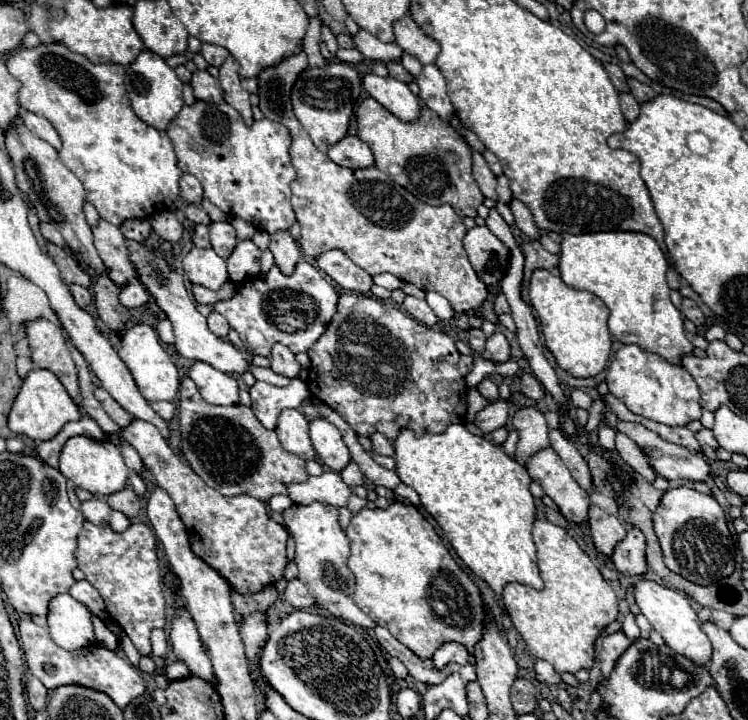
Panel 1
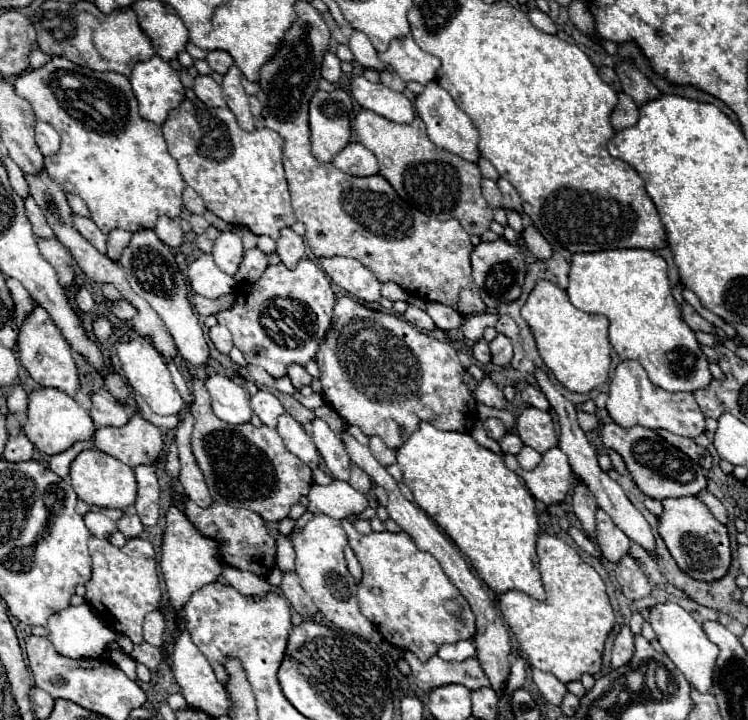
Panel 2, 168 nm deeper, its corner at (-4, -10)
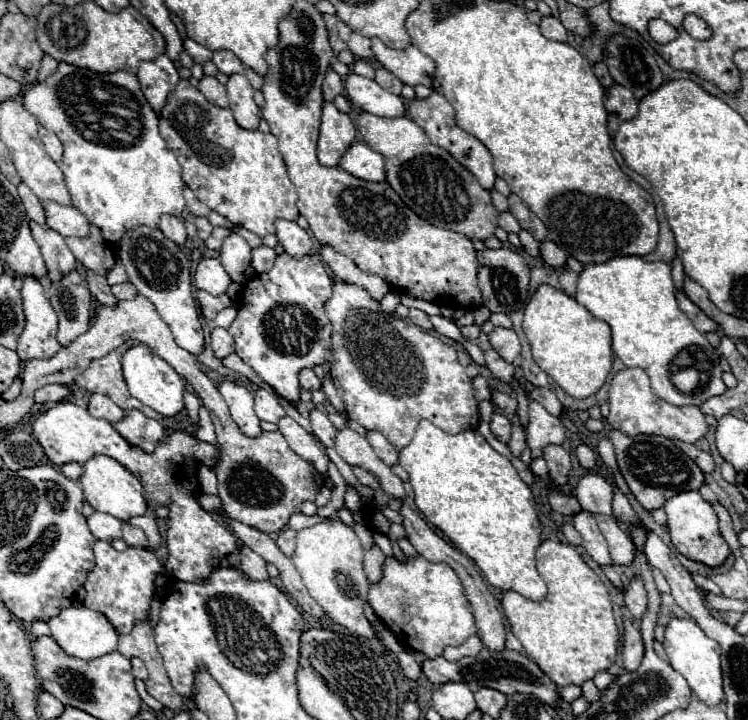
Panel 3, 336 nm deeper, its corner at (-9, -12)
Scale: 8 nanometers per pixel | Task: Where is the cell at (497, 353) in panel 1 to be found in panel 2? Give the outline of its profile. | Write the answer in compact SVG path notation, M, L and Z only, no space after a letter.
M497 334L495 340L489 342L491 348L491 356L493 356L493 364L497 366L507 366L509 360L513 358L513 348L511 348L511 340L505 334Z

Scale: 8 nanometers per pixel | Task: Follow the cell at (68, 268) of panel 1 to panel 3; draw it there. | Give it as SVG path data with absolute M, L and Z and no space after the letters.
M30 222L32 228L32 236L38 242L44 262L48 266L48 280L50 282L58 282L62 280L62 276L66 276L68 272L76 270L76 258L70 252L70 248L66 246L66 240L62 234L54 232L54 230L44 230L42 226L38 226L36 222Z

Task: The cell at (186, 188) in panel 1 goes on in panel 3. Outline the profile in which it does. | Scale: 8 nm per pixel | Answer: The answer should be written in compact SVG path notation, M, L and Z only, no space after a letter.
M190 188L184 190L184 198L186 198L188 210L190 210L194 216L208 216L208 214L210 214L210 208L208 208L204 202L200 202Z

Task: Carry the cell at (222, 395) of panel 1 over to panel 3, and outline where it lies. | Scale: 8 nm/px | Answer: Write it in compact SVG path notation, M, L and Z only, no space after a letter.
M228 380L220 382L218 390L220 390L222 398L226 400L226 404L230 408L230 416L238 424L240 432L246 436L258 436L262 432L262 428L260 428L258 416L254 414L254 396L244 386L238 386Z

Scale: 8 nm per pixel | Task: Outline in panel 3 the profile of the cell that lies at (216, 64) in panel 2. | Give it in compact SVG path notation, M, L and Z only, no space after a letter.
M218 50L218 52L214 52L212 62L214 62L216 68L218 68L222 74L226 74L226 76L236 74L236 72L244 72L244 64L242 64L242 62L236 58L236 54L232 54L230 50Z

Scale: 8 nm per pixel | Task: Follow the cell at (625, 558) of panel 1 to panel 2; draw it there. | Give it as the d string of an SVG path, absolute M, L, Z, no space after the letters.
M629 554L617 564L617 582L629 600L641 600L651 592L649 580Z

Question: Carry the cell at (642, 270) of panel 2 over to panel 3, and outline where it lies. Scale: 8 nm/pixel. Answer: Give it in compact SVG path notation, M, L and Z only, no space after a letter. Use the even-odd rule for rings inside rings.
M618 256L602 264L586 264L578 276L576 302L588 308L596 318L608 322L612 328L612 350L626 366L638 366L646 370L652 382L652 392L674 404L702 404L710 396L718 396L726 390L722 384L722 368L718 364L714 346L702 332L694 328L688 316L676 304L676 288L672 284L670 266L666 262L648 262L642 256ZM682 368L696 368L710 378L694 394L684 394L672 384L672 374Z

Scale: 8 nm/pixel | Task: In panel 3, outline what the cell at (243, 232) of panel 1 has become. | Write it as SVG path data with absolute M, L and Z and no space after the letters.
M234 226L234 232L236 234L240 234L252 248L258 248L258 246L262 246L262 238L260 236L256 236L254 232L250 232L250 230L246 230L246 228L240 228L240 226Z

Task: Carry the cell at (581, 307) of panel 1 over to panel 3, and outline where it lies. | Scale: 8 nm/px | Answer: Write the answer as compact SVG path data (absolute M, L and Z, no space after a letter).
M542 284L524 310L524 334L530 342L536 364L556 380L572 398L594 396L606 382L612 368L612 336L610 326L592 316L572 296Z

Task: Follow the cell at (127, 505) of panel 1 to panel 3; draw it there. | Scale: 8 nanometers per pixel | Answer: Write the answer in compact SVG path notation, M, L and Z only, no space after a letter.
M128 522L122 524L122 538L124 538L124 542L128 546L148 546L148 538L146 538L144 530L136 528L136 526L128 524Z

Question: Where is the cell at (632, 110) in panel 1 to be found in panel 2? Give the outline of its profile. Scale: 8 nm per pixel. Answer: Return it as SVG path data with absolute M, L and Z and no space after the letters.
M619 92L619 102L615 106L615 110L611 112L611 126L615 130L623 130L629 126L635 126L639 118L639 108L637 104L623 92Z

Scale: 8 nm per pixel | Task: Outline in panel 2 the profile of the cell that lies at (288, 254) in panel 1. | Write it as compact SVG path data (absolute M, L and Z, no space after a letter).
M281 228L281 236L277 240L277 252L281 256L281 262L287 268L295 268L301 258L305 258L305 244L299 234L295 234L291 228Z

